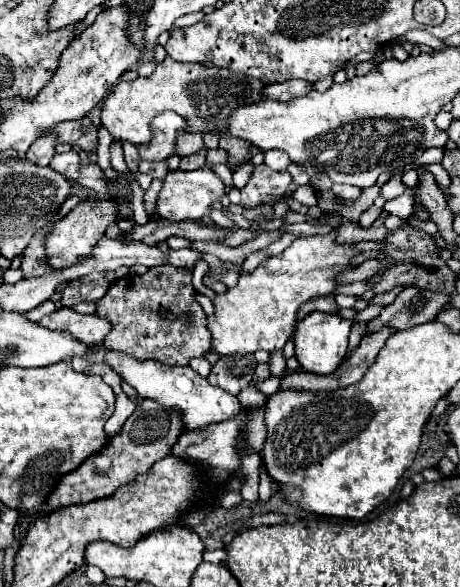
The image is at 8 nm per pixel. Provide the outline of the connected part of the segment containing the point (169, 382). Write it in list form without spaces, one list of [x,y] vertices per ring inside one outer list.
[[[100,347],[100,351],[88,359],[90,361],[106,361],[108,365],[112,365],[118,371],[118,375],[138,391],[140,397],[154,399],[166,407],[180,407],[186,429],[206,427],[208,423],[218,423],[218,421],[230,419],[230,417],[238,415],[238,411],[240,411],[238,397],[234,397],[218,387],[210,387],[210,383],[190,367],[166,367],[166,365],[160,365],[158,361],[140,363],[134,357],[128,357],[118,351],[110,351],[106,347]]]

